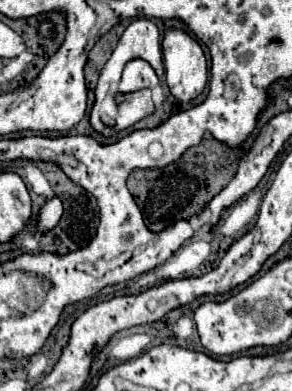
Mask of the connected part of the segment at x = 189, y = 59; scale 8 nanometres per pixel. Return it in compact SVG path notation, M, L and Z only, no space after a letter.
M168 30L162 40L162 56L164 56L164 66L166 66L164 80L170 92L174 94L174 98L178 100L196 98L208 82L208 64L206 64L202 46L184 30Z

